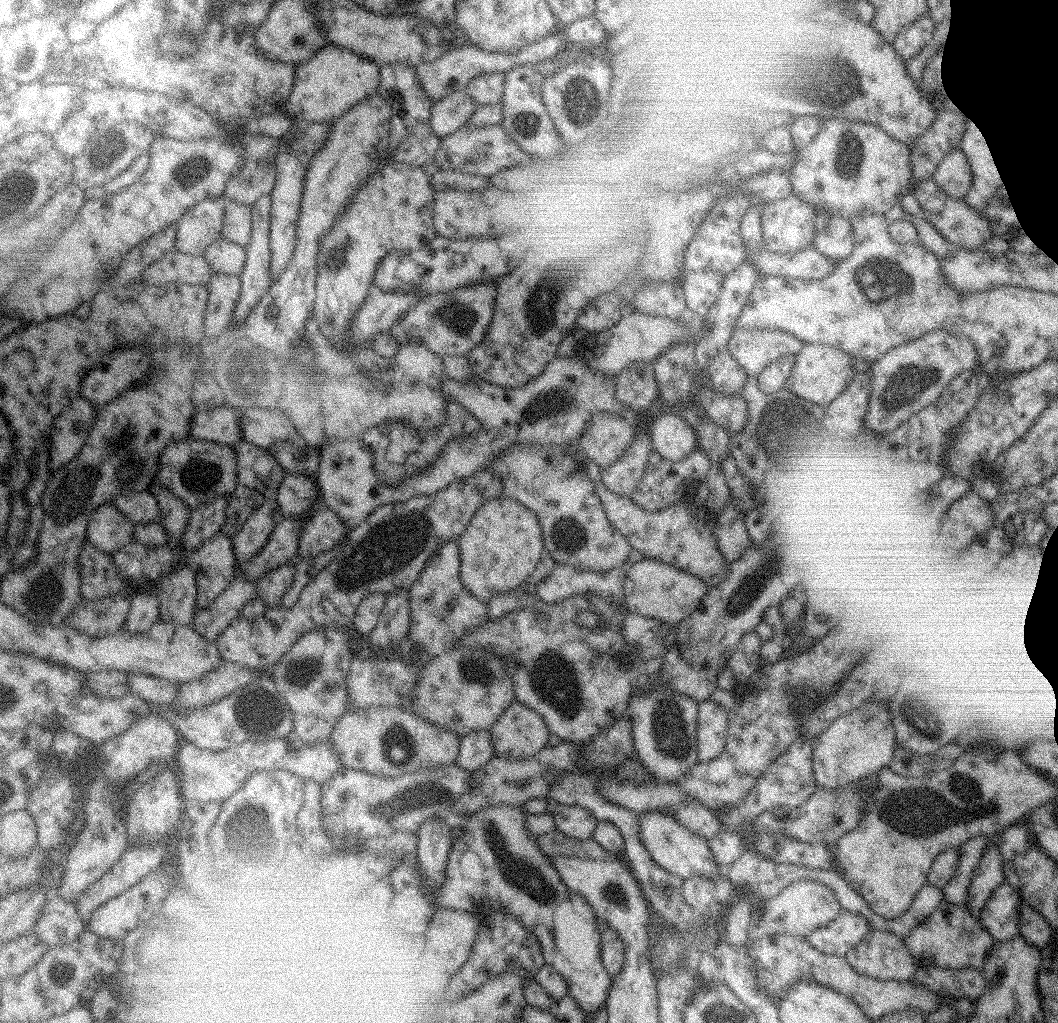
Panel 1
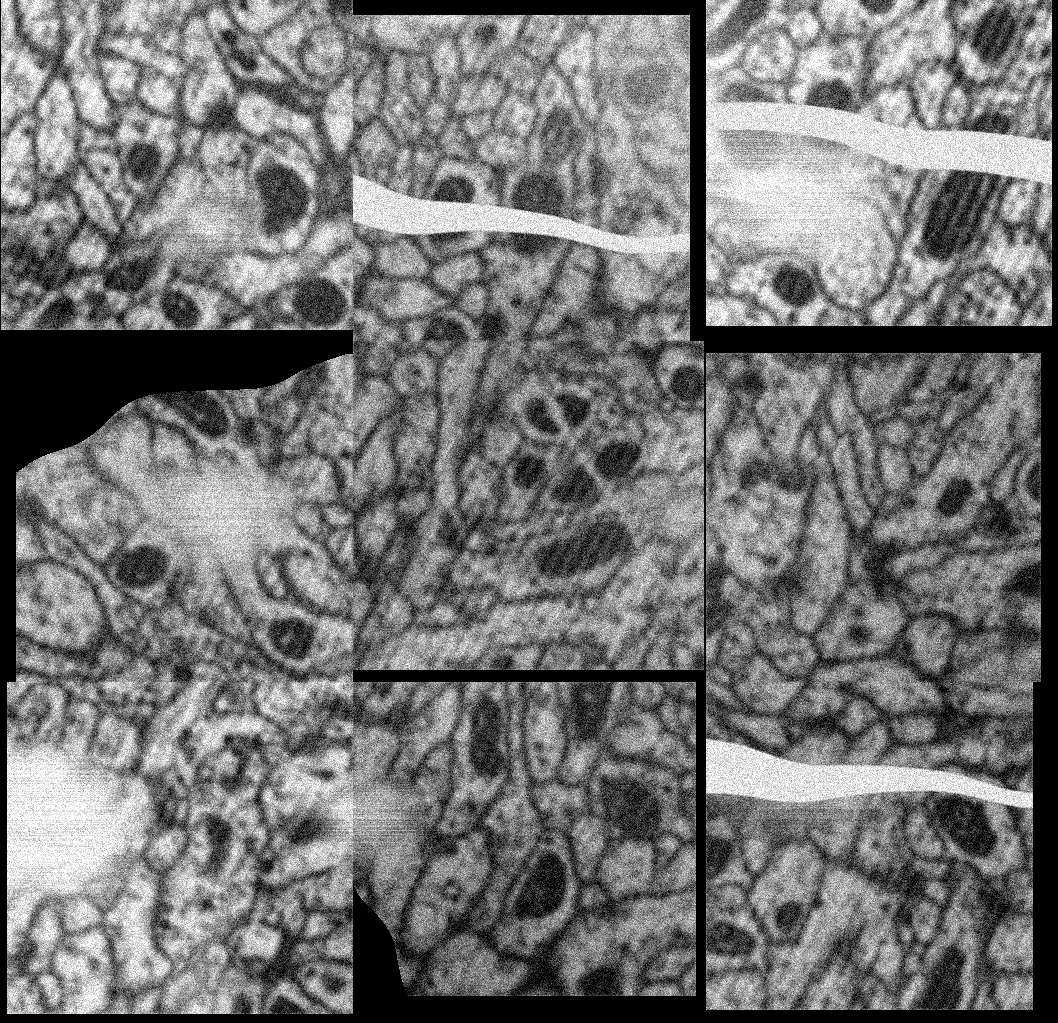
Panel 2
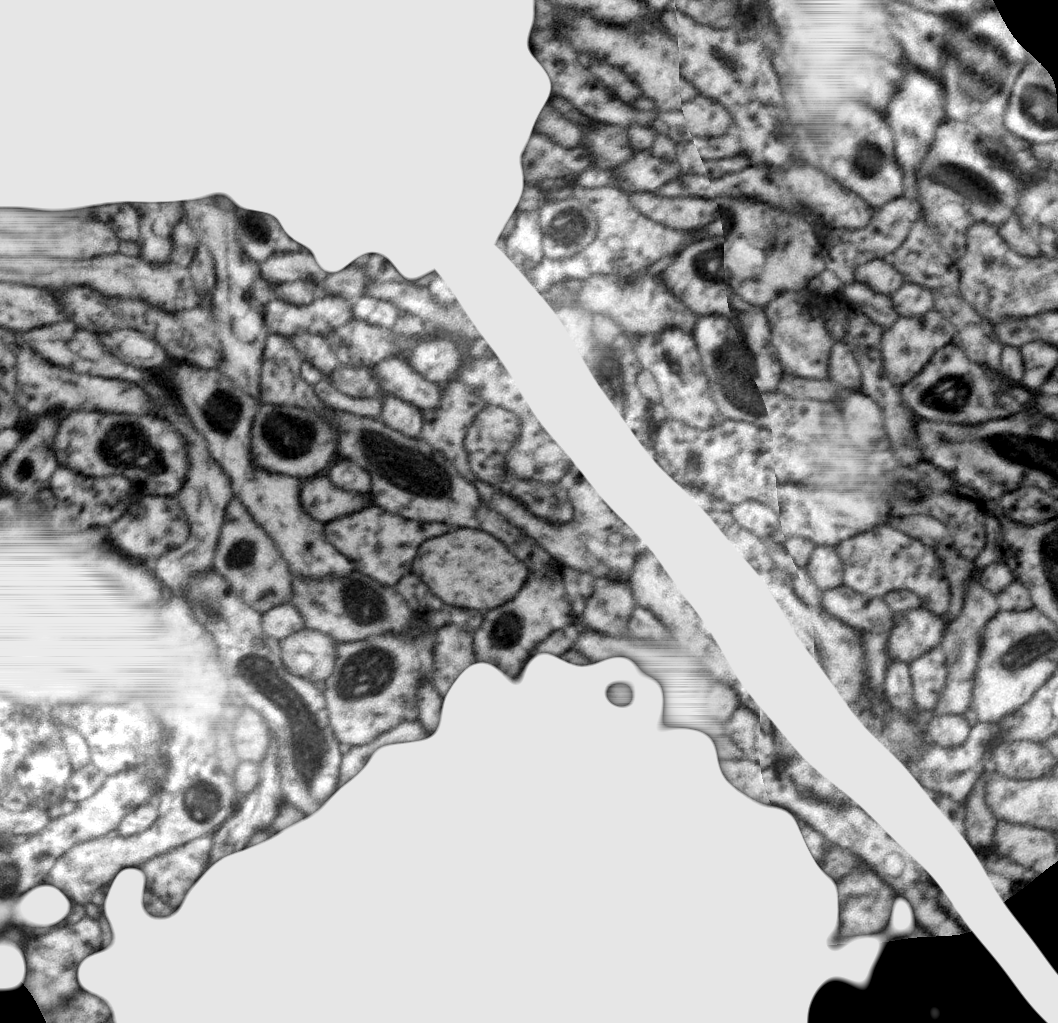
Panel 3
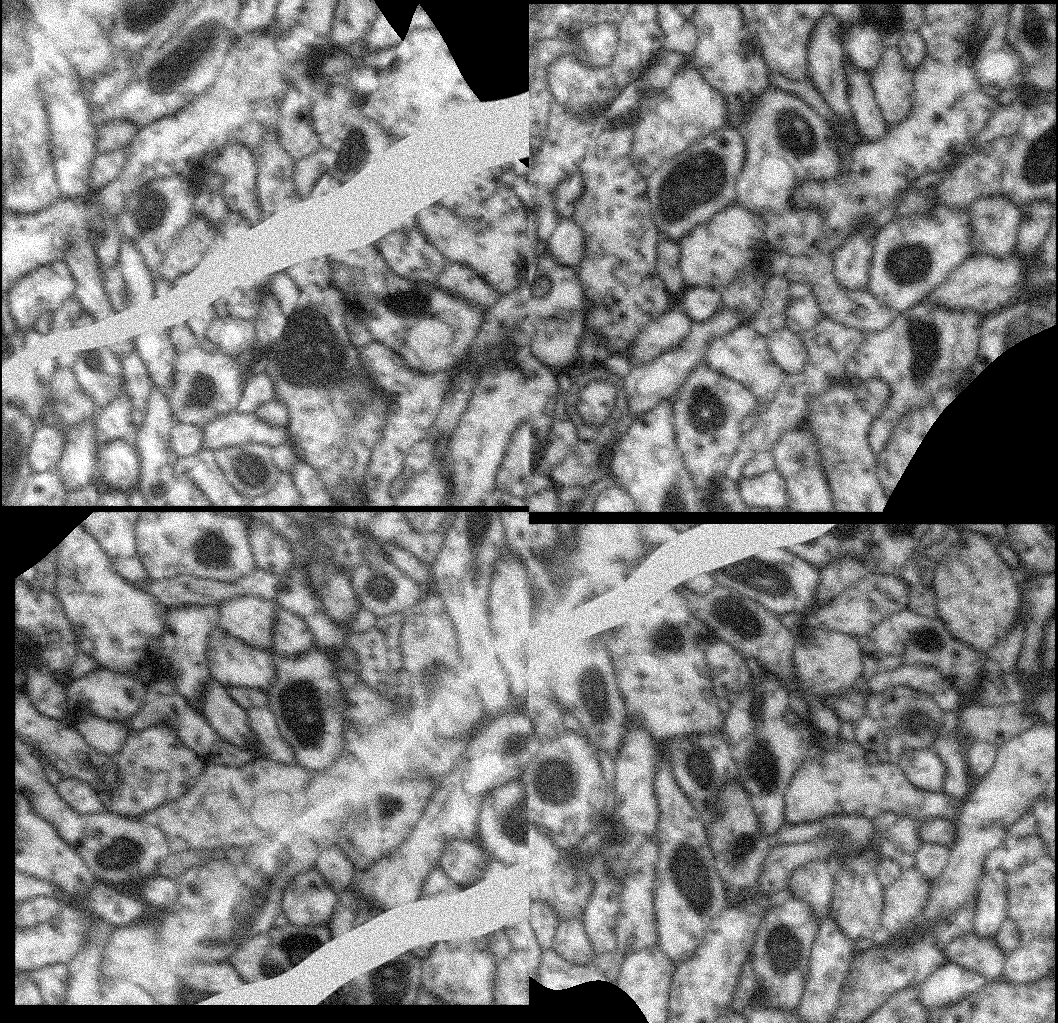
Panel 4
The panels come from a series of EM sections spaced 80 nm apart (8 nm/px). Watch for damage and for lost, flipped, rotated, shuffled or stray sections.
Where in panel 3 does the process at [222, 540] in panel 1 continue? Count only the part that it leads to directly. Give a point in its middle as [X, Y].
[331, 313]

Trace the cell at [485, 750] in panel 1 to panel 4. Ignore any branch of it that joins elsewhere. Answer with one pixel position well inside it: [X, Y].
[331, 866]

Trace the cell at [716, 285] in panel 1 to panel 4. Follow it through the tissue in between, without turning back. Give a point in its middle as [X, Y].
[1020, 850]

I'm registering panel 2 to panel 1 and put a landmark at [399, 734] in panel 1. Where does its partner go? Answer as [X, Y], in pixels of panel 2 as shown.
[877, 7]

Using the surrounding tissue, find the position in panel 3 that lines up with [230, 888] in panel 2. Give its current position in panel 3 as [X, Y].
[793, 425]

